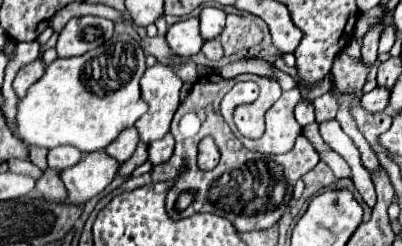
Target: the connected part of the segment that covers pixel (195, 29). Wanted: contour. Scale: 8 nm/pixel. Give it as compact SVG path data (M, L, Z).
M191 16L191 18L185 18L177 24L173 24L165 38L167 38L169 48L175 54L185 56L185 58L197 54L203 46L203 40L199 36L199 18Z

